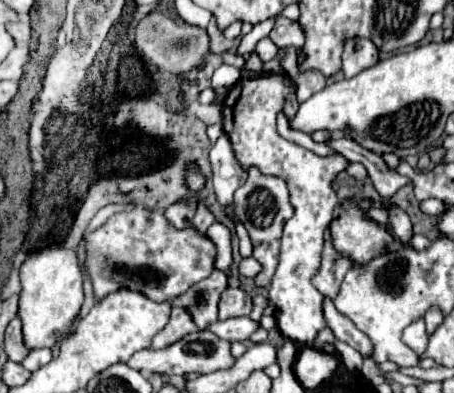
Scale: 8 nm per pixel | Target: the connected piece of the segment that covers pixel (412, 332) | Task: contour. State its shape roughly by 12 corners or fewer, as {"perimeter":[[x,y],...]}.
{"perimeter":[[419,319],[403,331],[403,341],[417,355],[427,349],[425,321]]}

